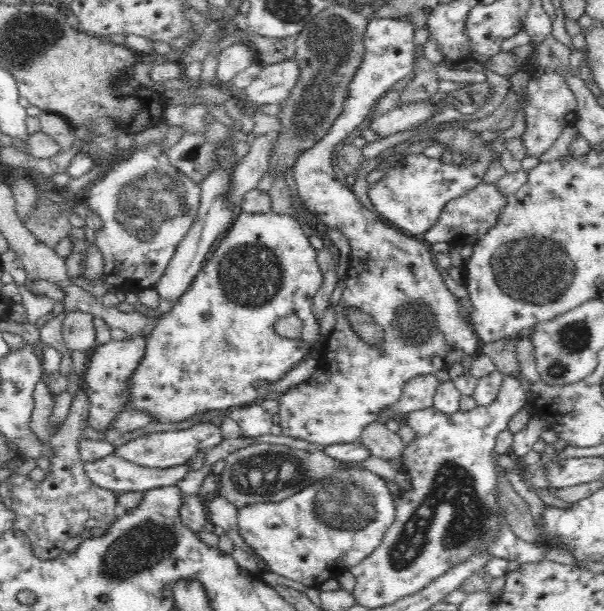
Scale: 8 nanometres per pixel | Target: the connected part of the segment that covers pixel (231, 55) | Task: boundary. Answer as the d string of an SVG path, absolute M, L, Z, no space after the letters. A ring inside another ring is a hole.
M248 42L232 44L221 51L219 65L215 73L217 85L230 82L231 79L254 62L254 50Z

